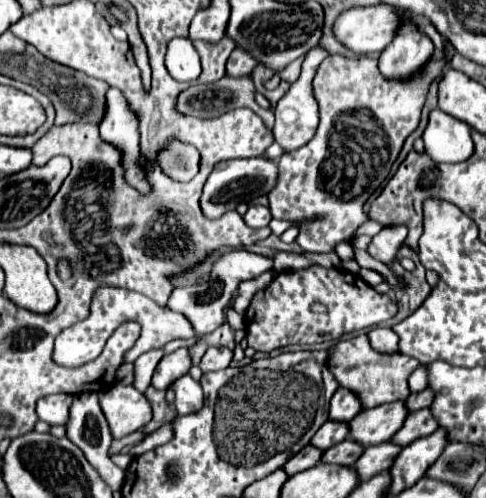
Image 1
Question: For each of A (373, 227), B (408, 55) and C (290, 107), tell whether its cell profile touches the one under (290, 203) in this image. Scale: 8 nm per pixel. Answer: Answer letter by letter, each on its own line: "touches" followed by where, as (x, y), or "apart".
A: touches (357, 228)
B: touches (391, 80)
C: touches (317, 107)

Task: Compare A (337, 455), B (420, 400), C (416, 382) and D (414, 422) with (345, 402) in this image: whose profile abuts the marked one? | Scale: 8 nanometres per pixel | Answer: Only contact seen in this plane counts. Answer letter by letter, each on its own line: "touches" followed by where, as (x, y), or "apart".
A: apart
B: apart
C: apart
D: apart

